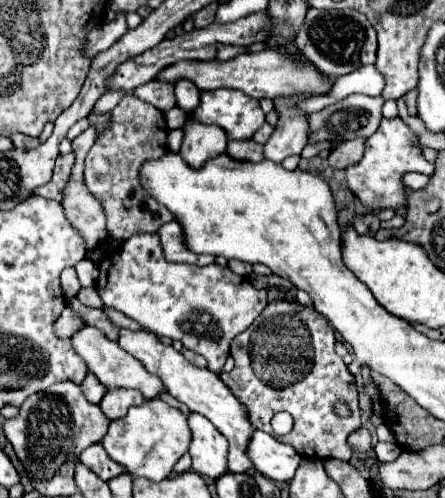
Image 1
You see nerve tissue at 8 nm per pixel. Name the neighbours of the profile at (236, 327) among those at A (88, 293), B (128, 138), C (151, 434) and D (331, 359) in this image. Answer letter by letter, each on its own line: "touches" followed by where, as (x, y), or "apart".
A: touches (99, 295)
B: touches (136, 234)
C: apart
D: touches (247, 326)

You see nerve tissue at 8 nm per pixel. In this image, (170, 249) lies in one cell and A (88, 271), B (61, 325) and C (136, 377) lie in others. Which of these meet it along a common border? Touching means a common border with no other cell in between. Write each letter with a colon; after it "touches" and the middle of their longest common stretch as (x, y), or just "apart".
A: apart
B: apart
C: apart

